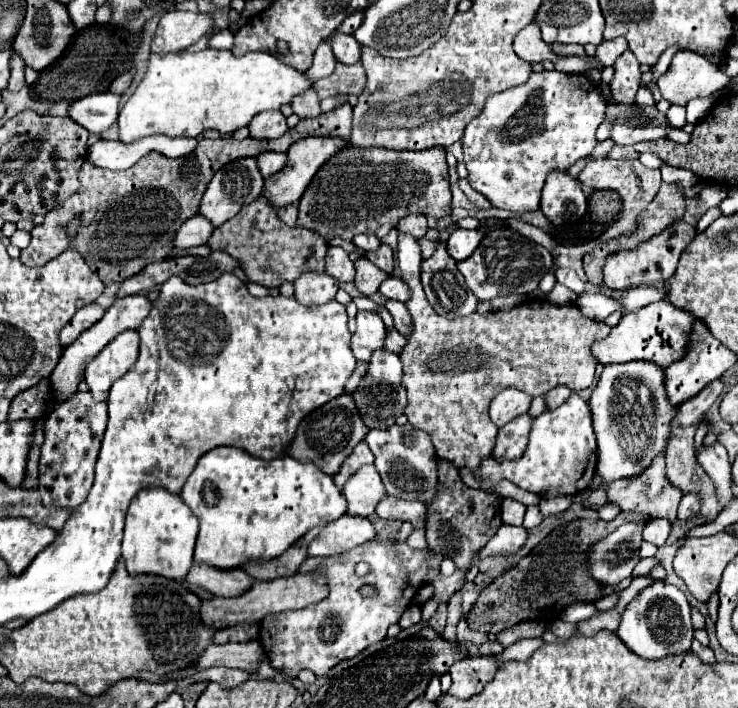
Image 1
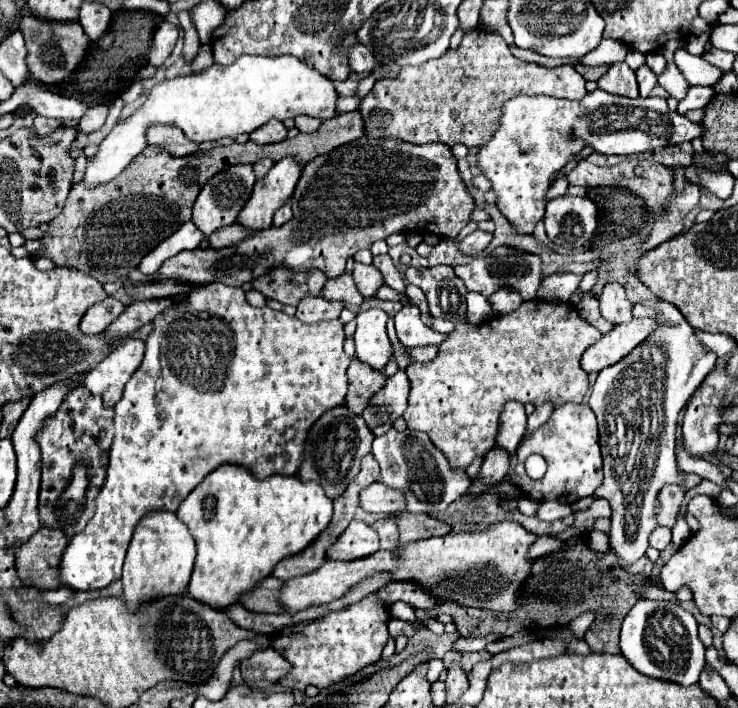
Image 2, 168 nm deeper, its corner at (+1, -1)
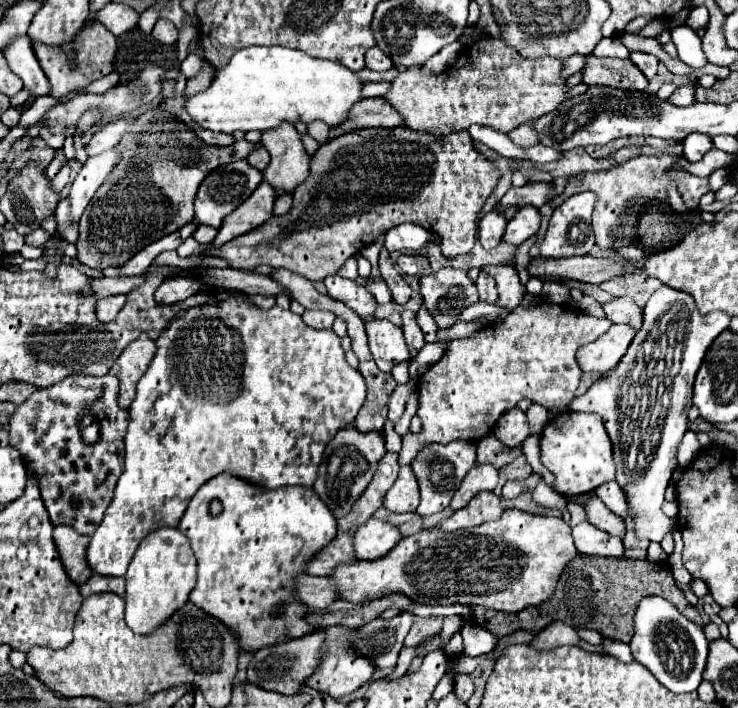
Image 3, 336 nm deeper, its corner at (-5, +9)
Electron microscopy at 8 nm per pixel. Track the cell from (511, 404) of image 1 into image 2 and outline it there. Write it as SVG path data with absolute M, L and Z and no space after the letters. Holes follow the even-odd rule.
M509 401L501 409L499 415L499 433L497 433L497 445L505 447L509 453L515 453L519 441L523 439L527 429L527 415L521 403Z

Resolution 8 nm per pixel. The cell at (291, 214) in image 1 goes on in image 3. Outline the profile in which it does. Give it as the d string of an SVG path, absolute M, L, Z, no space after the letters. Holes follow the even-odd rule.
M281 193L277 199L275 199L275 207L273 207L273 213L277 215L283 215L291 209L291 203L293 203L293 197L291 193Z

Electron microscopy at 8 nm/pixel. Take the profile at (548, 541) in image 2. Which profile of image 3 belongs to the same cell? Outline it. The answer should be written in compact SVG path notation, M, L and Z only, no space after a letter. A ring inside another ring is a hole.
M581 523L573 527L575 547L581 555L597 557L623 557L623 543L619 537L611 537L601 529L595 529L591 523Z

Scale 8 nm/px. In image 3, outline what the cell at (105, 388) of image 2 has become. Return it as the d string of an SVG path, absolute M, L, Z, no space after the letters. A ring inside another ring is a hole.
M143 333L113 363L113 367L111 367L109 373L113 373L115 377L119 377L119 381L121 381L119 407L129 409L131 401L135 399L135 385L137 385L139 377L143 377L143 373L151 365L153 357L155 357L155 349L157 349L155 341L151 341L147 337L147 333Z

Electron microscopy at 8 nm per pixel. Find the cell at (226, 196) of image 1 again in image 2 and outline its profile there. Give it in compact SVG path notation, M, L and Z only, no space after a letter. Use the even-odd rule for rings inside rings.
M233 165L233 167L219 171L201 189L201 193L193 205L193 223L199 227L199 231L205 233L205 237L211 235L219 227L235 223L237 215L241 213L241 209L245 207L245 203L251 197L253 185L255 185L255 173L253 173L251 165Z

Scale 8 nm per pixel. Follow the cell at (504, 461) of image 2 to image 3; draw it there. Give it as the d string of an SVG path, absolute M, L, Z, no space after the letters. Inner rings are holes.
M475 465L461 481L461 487L453 495L449 507L457 511L465 507L479 491L493 491L497 485L497 479L499 479L499 471L493 465Z

